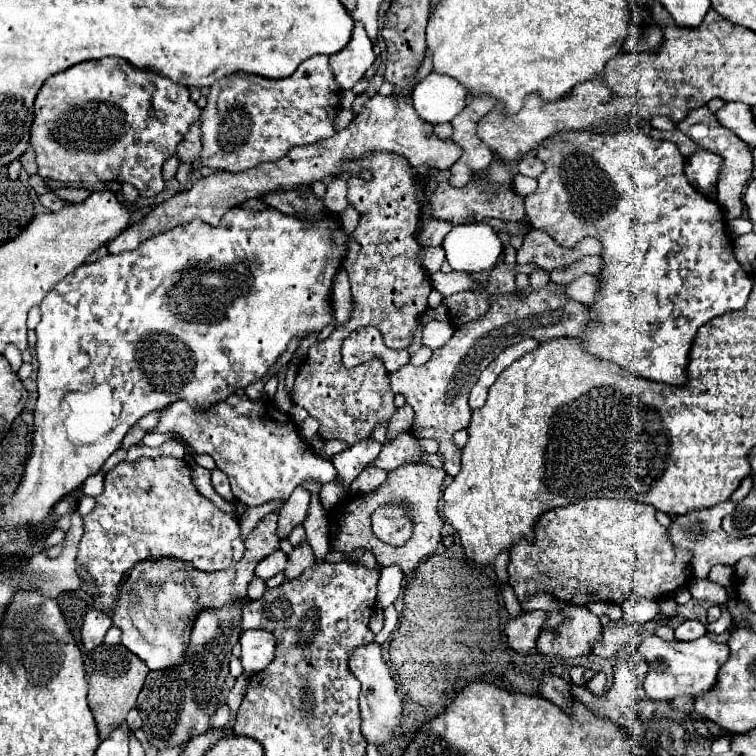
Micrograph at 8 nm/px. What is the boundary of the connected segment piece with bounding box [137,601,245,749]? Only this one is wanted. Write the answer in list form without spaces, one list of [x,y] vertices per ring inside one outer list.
[[[245,601],[227,603],[221,609],[207,609],[201,611],[195,619],[191,643],[187,649],[187,661],[183,665],[163,669],[163,671],[151,671],[145,679],[145,685],[139,693],[137,709],[141,713],[143,731],[147,735],[147,741],[155,749],[163,749],[169,745],[181,747],[185,745],[193,735],[207,733],[213,729],[211,715],[217,711],[221,703],[227,701],[229,695],[229,659],[231,649],[235,643],[239,643],[241,635],[241,605]]]

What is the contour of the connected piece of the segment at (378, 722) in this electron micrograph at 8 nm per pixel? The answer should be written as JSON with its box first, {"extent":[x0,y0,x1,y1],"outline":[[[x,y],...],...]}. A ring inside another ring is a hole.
{"extent":[349,643,403,743],"outline":[[[377,643],[363,645],[355,649],[349,659],[351,673],[361,683],[359,695],[359,709],[361,709],[361,733],[369,743],[389,743],[395,737],[395,731],[401,727],[403,721],[403,699],[397,693],[397,681],[393,679],[387,663],[381,657],[381,647]]]}

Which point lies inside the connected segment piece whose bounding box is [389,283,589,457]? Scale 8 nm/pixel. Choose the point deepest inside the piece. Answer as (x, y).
(437, 391)

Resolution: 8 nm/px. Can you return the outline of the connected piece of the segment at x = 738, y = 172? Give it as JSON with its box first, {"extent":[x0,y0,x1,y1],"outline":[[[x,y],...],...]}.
{"extent":[677,109,753,219],"outline":[[[695,109],[687,115],[687,119],[683,119],[681,123],[677,123],[677,129],[687,135],[689,139],[693,139],[695,143],[699,143],[701,147],[705,149],[711,149],[713,153],[719,153],[723,155],[723,177],[719,181],[719,189],[717,189],[717,201],[719,205],[723,207],[725,211],[725,217],[727,219],[737,219],[741,217],[743,213],[743,203],[741,203],[741,195],[743,195],[743,189],[745,185],[749,183],[751,179],[751,173],[753,173],[753,157],[751,157],[751,151],[747,147],[747,143],[743,143],[737,135],[731,130],[725,129],[715,115],[711,115],[709,111],[705,109]]]}

